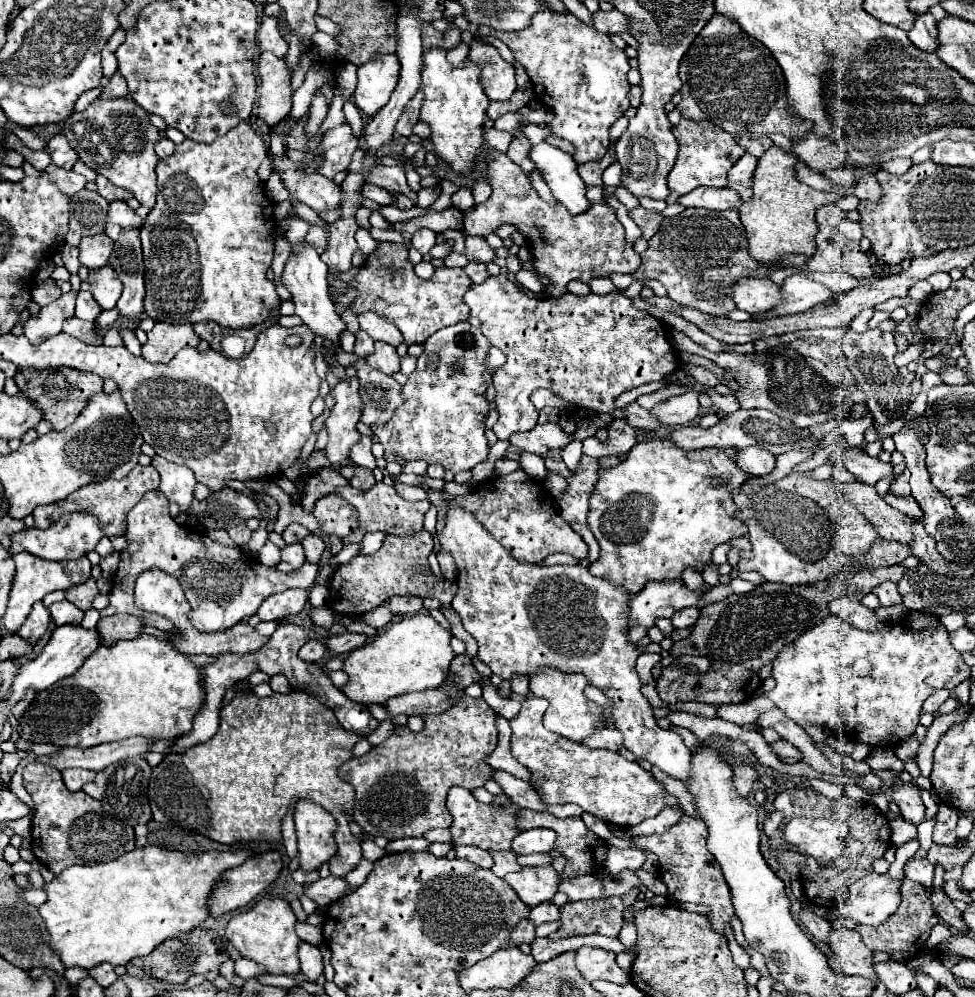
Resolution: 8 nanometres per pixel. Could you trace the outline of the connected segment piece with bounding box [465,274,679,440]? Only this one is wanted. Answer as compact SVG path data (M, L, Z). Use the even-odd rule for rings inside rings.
M499 274L487 278L487 282L483 284L473 284L473 288L465 294L465 304L471 310L469 324L479 328L491 342L491 346L499 348L507 356L507 362L493 376L493 386L497 390L495 404L499 412L499 420L495 422L493 432L499 440L509 440L511 434L531 430L537 424L537 410L529 400L531 392L537 388L547 388L575 406L613 414L615 398L621 392L627 392L641 384L663 380L679 366L677 354L669 342L667 328L649 312L639 310L633 300L621 292L609 292L605 296L577 296L567 292L557 300L541 300L529 298L507 276Z

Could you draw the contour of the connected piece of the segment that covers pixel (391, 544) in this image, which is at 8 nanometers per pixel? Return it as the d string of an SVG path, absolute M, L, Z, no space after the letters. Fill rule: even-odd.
M427 530L417 532L415 536L385 536L383 546L375 554L359 554L349 564L341 564L335 570L329 582L329 598L325 602L327 608L341 616L361 616L371 612L373 608L385 604L393 596L419 596L419 598L437 598L443 606L449 606L457 584L447 578L437 578L429 570L429 554L433 550L433 538ZM409 568L421 568L421 572L409 572Z

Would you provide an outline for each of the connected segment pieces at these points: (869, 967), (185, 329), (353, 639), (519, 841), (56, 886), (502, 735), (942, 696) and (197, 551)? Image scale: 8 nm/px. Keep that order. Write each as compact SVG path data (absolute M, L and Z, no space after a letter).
M833 928L829 940L835 952L835 964L841 974L859 974L863 978L877 980L873 970L873 952L863 944L857 930L849 928Z
M157 322L151 332L147 332L147 344L143 346L143 358L149 362L167 364L181 348L197 348L199 336L189 324L163 324Z
M345 632L345 634L339 634L337 640L327 640L325 646L335 654L349 654L349 652L353 652L355 648L359 648L365 642L367 642L367 638L363 634Z
M533 828L521 832L513 840L513 852L517 854L531 854L531 852L551 852L555 844L555 832L547 828Z
M141 846L105 864L67 868L53 882L45 884L47 902L39 908L39 914L49 926L51 946L59 952L65 966L93 968L101 962L109 962L113 966L127 964L135 956L147 956L163 940L201 926L209 918L207 902L213 892L213 884L221 878L221 872L243 864L251 856L253 854L249 850L209 850L187 856L159 846Z
M497 714L496 727L499 729L499 740L497 740L495 752L487 758L487 764L491 764L495 770L505 770L505 772L509 772L509 774L513 774L529 784L529 772L525 772L525 766L519 764L511 754L509 722Z
M937 690L937 692L933 692L933 694L925 700L923 710L925 710L925 712L929 712L929 714L935 714L935 712L939 710L939 706L941 706L949 696L951 696L951 692L949 692L949 690Z
M159 490L147 492L141 502L127 516L127 548L121 552L119 568L113 576L113 590L109 594L109 606L101 610L101 616L111 614L137 614L145 616L147 626L157 628L157 614L145 614L133 604L133 586L135 578L143 572L143 568L159 568L171 576L175 576L185 592L187 602L191 604L191 622L201 632L217 632L231 628L241 622L245 616L253 616L261 602L277 592L287 588L303 588L309 590L317 578L317 564L303 564L299 570L291 574L283 574L277 568L265 568L259 562L245 556L239 548L227 548L205 534L197 534L189 528L183 528L173 522L169 516L167 500Z

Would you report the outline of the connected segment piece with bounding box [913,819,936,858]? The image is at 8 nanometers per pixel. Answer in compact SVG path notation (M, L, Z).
M931 819L928 821L923 821L920 825L918 825L917 830L920 847L913 858L922 858L926 856L929 848L933 844L932 834L935 822L935 819Z

